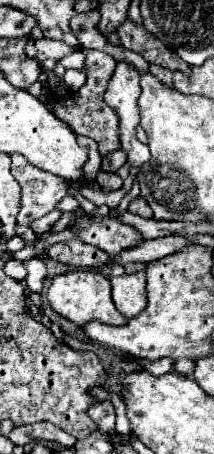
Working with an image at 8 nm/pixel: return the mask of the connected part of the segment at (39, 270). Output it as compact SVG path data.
M34 257L34 259L28 259L24 261L24 267L28 271L26 275L26 285L30 287L32 293L40 293L42 291L42 283L44 283L44 277L46 277L46 265L42 259Z

